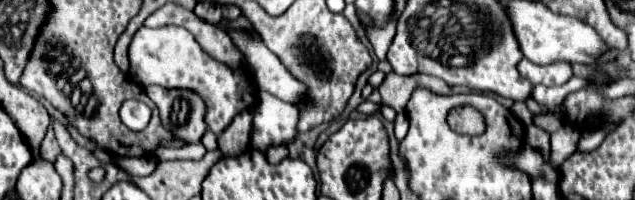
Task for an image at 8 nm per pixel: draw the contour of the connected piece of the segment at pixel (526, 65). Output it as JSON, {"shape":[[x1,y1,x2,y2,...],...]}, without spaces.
{"shape":[[523,58,519,62,519,72,523,78,527,78,531,84,545,84,545,86,561,86,565,84,571,76,573,70,567,62,557,62,557,64,549,64,549,66,539,66,533,64,531,60]]}

